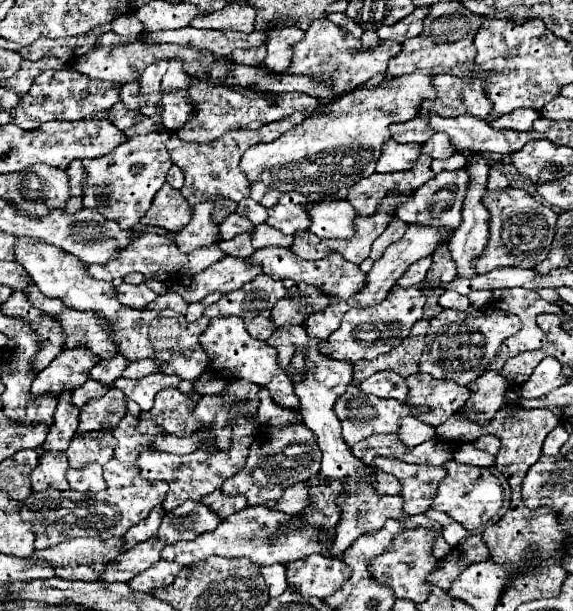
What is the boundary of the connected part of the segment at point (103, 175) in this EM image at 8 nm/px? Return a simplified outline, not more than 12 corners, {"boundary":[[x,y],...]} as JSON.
{"boundary":[[166,60],[140,76],[142,120],[82,160],[82,208],[130,230],[172,166],[156,116]]}

